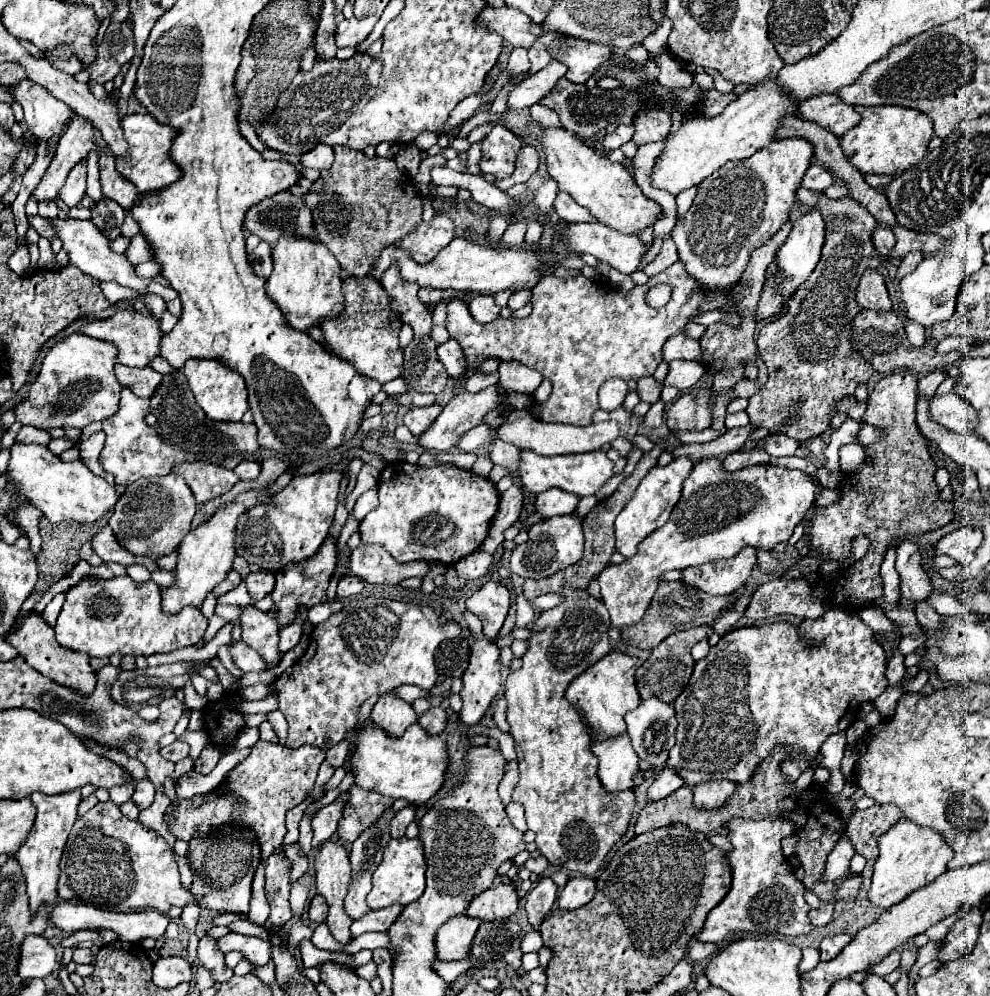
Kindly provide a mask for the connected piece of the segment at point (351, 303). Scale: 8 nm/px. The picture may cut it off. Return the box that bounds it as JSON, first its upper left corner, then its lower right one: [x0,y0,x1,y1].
[321,277,403,385]

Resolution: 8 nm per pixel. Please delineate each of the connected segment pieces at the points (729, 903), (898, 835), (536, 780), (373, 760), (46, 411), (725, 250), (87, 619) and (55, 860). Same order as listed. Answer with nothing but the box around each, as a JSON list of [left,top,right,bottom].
[[697,819,813,943],[869,819,953,909],[507,587,635,877],[347,723,449,805],[13,333,121,429],[671,139,813,289],[53,575,207,659],[15,791,81,911]]

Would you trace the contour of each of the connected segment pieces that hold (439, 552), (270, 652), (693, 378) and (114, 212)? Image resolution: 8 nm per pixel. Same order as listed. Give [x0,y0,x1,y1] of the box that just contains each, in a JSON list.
[[359,463,499,565],[239,607,281,665],[665,361,705,393],[91,199,125,241]]

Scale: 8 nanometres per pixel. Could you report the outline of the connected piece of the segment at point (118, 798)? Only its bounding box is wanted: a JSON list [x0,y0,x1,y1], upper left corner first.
[109,783,133,805]

